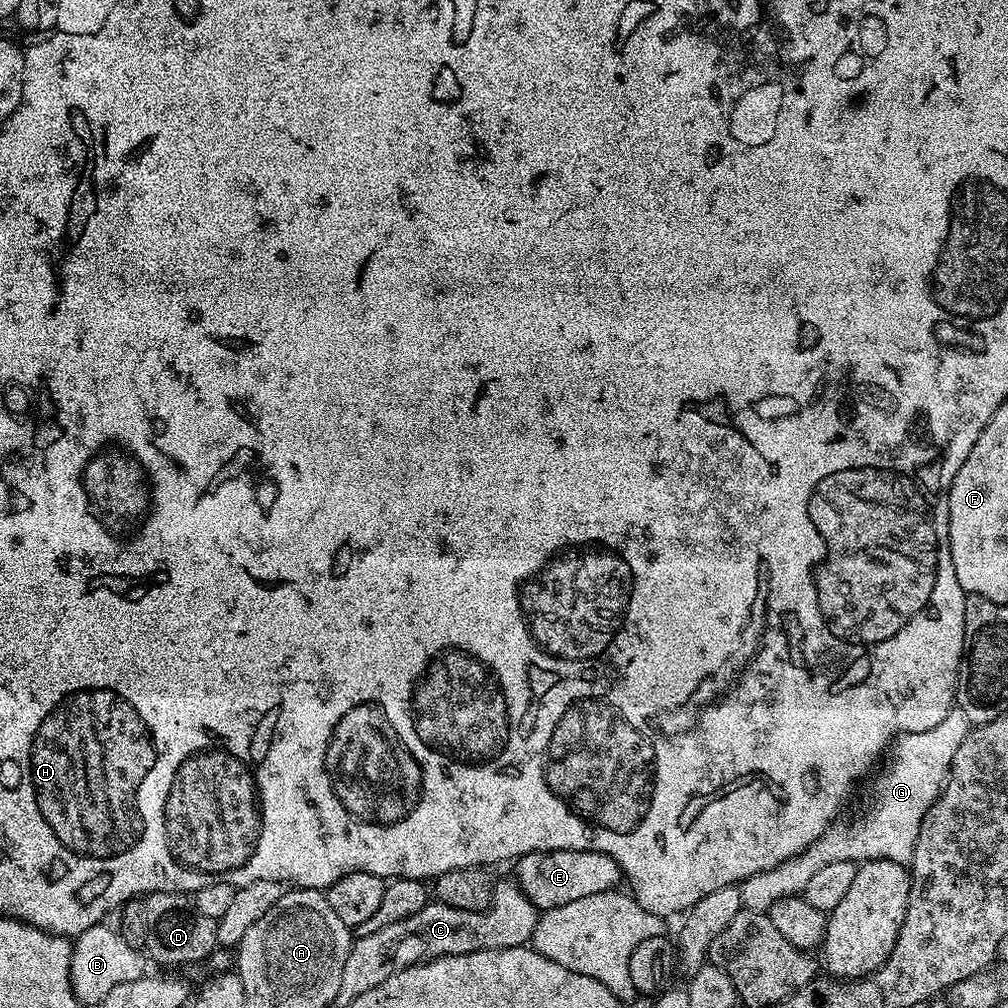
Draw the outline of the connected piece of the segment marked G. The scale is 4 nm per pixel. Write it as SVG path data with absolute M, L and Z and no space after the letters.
M954 706L946 714L946 718L930 730L901 732L890 745L890 755L887 757L888 765L885 766L884 773L876 780L876 793L873 794L872 805L865 810L864 817L861 820L852 820L849 824L840 824L841 822L829 824L828 829L801 856L792 856L788 861L765 872L754 874L750 880L743 881L740 895L741 905L748 905L756 912L766 914L770 910L770 906L774 906L774 902L778 902L778 898L801 895L807 880L813 877L814 872L830 862L889 860L905 866L911 865L914 846L918 842L918 830L922 826L926 810L930 810L930 806L940 797L940 790L943 788L945 780L948 779L948 771L954 762L954 754L958 754L958 746L962 746L962 738L966 738L969 730L970 725L966 714L959 706Z

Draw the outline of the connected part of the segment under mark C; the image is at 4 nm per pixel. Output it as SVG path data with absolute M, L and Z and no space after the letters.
M508 878L495 885L492 893L492 902L488 907L481 910L481 912L475 912L474 910L458 910L454 906L446 906L439 902L430 902L422 910L418 910L418 914L410 914L410 918L402 918L402 922L394 922L390 926L382 926L382 930L374 930L374 934L366 934L359 937L353 943L350 954L346 958L346 966L342 966L342 986L338 990L336 995L336 1004L340 1006L346 1006L350 1002L354 1002L356 996L366 994L366 990L374 990L374 986L378 986L378 982L386 982L386 978L390 978L395 972L401 972L406 970L410 966L415 964L424 964L427 960L436 960L439 956L457 956L458 954L470 954L471 952L477 952L478 950L498 950L499 948L523 948L529 943L536 929L536 918L538 915L538 909L530 902L530 898L526 898L526 894L522 894L522 890L516 884L515 879Z

